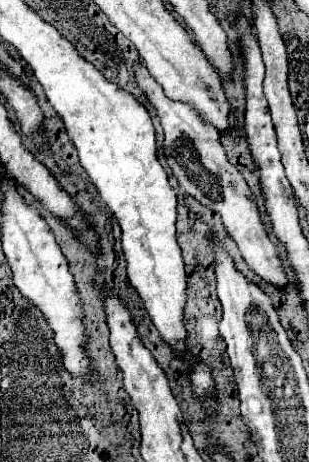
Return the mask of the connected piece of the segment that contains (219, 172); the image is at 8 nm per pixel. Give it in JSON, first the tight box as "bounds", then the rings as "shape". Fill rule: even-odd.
{"bounds":[136,62,288,292],"shape":[[[142,62],[136,64],[136,82],[146,92],[148,102],[152,104],[152,108],[156,110],[156,114],[162,122],[162,128],[166,134],[166,140],[164,140],[166,160],[168,160],[168,166],[172,168],[178,184],[190,196],[194,196],[200,204],[222,214],[224,226],[226,226],[228,234],[234,238],[234,242],[238,244],[248,268],[252,272],[256,272],[260,278],[264,278],[268,284],[272,284],[276,290],[282,292],[288,286],[288,278],[286,278],[284,266],[280,262],[278,248],[268,238],[268,234],[264,230],[264,224],[260,220],[260,212],[256,206],[256,198],[250,192],[246,180],[242,178],[238,168],[234,168],[228,162],[216,130],[212,126],[206,126],[200,120],[200,116],[194,112],[192,106],[188,106],[184,102],[170,100],[164,94],[164,90],[160,90],[160,84],[154,78],[150,78],[150,74]]]}

